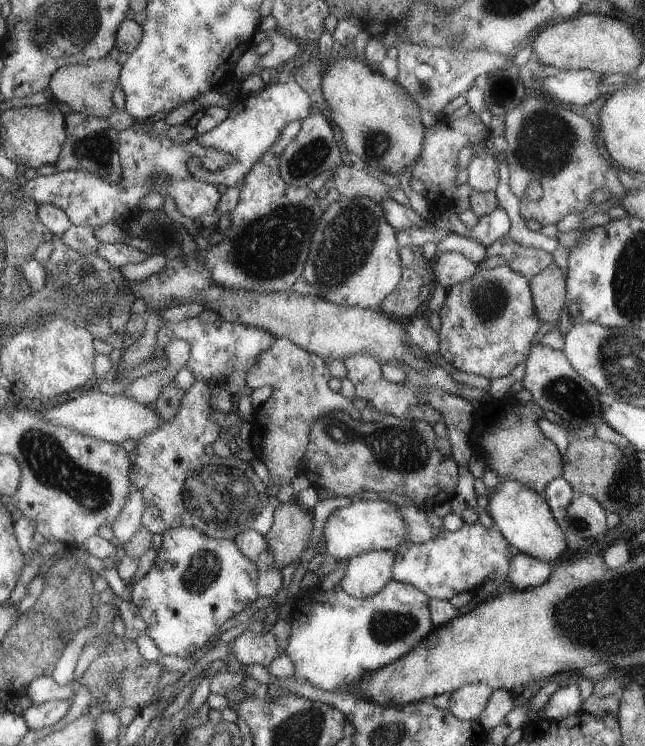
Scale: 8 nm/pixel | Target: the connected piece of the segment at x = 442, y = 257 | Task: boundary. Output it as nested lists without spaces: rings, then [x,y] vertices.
[[[457,251],[439,253],[434,257],[432,263],[436,284],[443,286],[446,290],[469,280],[476,267]]]

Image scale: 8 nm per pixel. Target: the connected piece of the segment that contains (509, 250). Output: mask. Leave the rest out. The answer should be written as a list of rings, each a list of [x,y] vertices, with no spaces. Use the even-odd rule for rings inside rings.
[[[508,235],[498,238],[486,247],[485,258],[480,263],[483,268],[507,266],[528,279],[552,262],[551,253],[529,246],[519,246]]]

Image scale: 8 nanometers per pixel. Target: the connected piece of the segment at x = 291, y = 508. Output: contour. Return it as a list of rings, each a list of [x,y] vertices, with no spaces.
[[[297,501],[275,508],[274,522],[266,532],[269,544],[266,552],[273,558],[271,566],[283,570],[303,554],[315,529],[314,519],[309,513],[311,511],[304,510]]]

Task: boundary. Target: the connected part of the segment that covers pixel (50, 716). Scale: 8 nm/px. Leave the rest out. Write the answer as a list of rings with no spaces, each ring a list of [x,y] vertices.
[[[35,699],[34,703],[22,715],[29,729],[41,730],[45,726],[51,727],[59,720],[63,720],[63,716],[69,712],[69,708],[71,708],[69,699]]]

